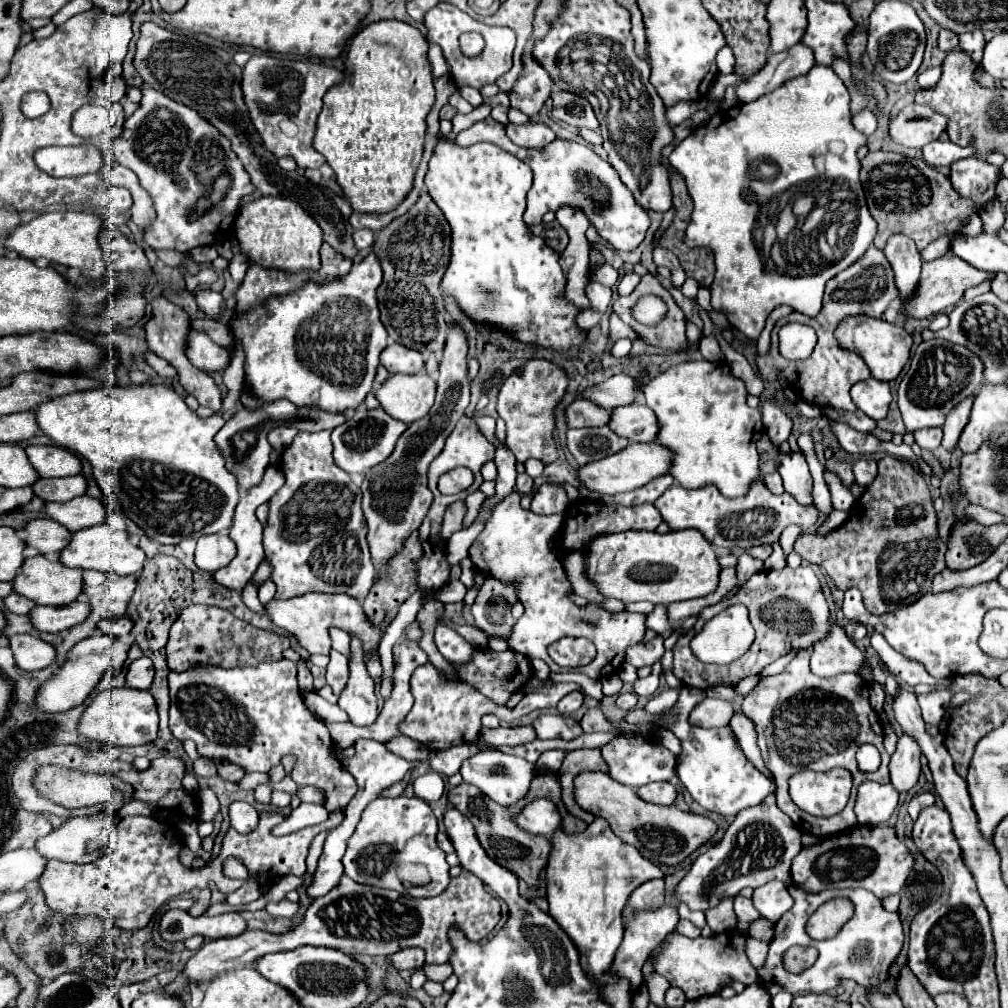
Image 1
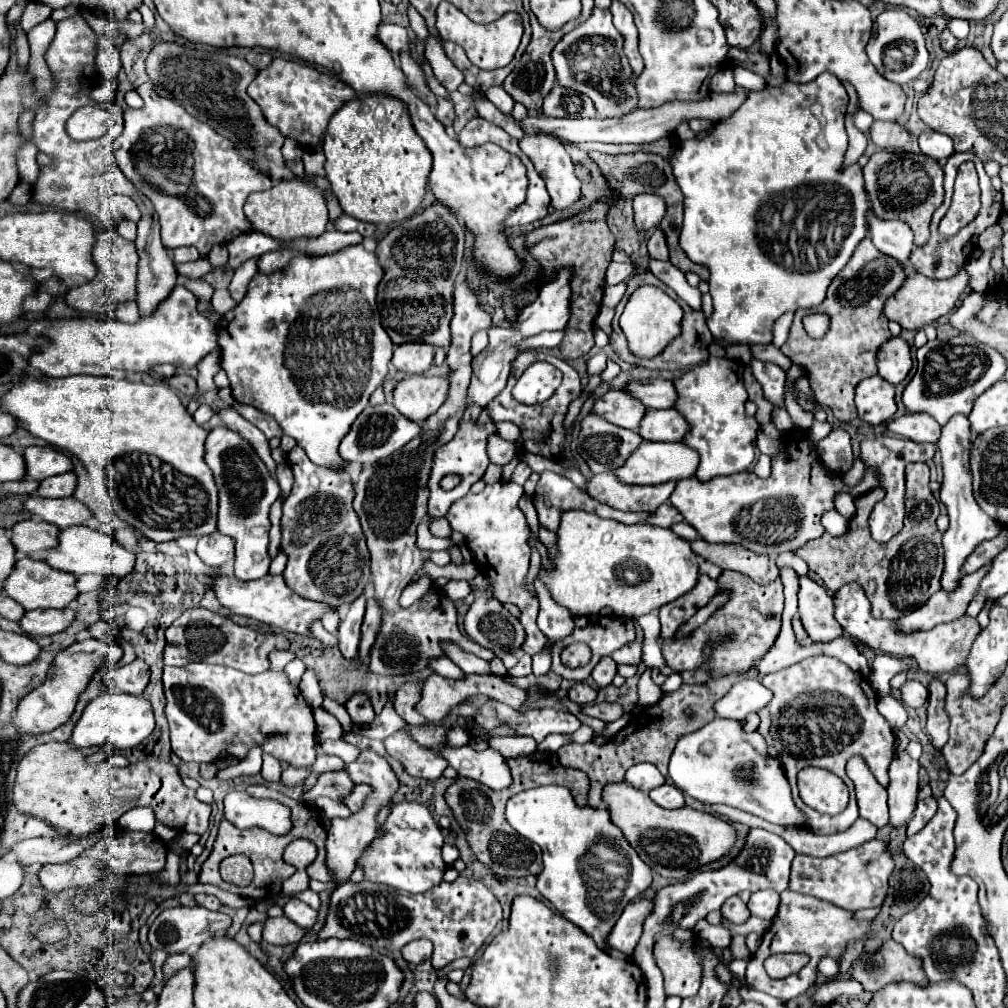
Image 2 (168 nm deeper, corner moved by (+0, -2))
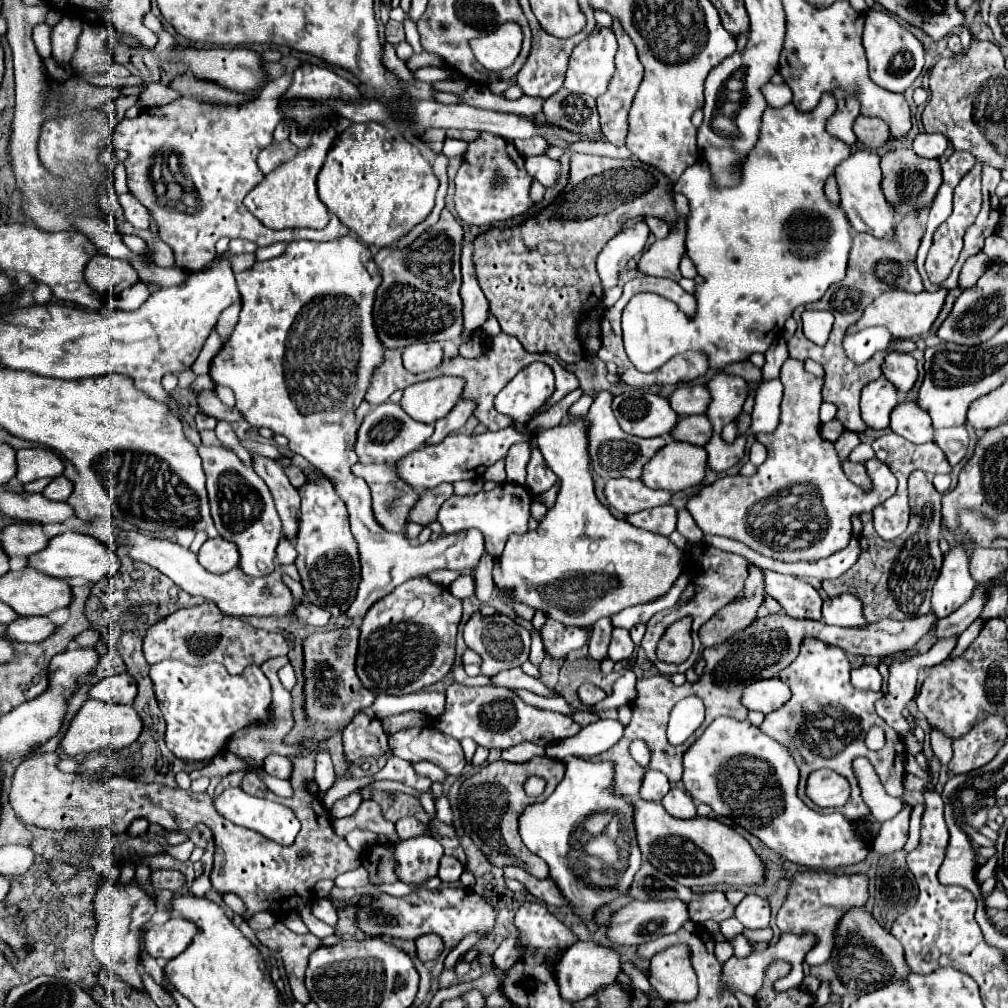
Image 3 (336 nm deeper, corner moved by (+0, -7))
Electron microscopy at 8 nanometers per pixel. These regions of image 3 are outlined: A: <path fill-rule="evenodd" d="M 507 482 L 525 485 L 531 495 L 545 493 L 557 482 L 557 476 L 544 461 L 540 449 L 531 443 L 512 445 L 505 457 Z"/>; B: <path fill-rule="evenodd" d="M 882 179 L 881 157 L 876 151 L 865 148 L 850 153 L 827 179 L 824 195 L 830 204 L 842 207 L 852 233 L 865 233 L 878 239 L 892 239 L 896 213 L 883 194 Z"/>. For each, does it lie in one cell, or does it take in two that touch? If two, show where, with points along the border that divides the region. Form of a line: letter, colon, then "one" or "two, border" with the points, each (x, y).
A: two, border (531, 445), (530, 456), (525, 468), (525, 484)
B: two, border (833, 174), (838, 190), (838, 205)

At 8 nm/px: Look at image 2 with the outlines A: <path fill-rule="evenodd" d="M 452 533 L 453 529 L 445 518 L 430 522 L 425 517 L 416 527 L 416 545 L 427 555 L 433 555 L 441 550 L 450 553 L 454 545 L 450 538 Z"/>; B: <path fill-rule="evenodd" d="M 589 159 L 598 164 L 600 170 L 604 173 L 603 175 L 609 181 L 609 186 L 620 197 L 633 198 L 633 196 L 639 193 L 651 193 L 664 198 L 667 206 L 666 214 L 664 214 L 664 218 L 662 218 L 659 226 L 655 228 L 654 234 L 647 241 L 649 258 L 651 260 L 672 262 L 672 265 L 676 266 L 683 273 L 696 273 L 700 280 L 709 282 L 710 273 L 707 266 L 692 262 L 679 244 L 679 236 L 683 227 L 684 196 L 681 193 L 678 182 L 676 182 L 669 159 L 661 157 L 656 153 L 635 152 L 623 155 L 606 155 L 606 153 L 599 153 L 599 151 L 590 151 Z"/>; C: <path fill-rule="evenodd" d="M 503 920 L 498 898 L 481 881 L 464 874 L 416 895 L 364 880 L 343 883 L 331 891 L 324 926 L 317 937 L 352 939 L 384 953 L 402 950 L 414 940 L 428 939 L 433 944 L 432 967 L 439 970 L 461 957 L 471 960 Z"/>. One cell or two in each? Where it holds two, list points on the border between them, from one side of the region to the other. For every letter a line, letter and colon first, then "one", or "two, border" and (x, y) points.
A: two, border (430, 522), (428, 528), (432, 534), (449, 538)
B: two, border (658, 226), (665, 237), (669, 260)
C: one

